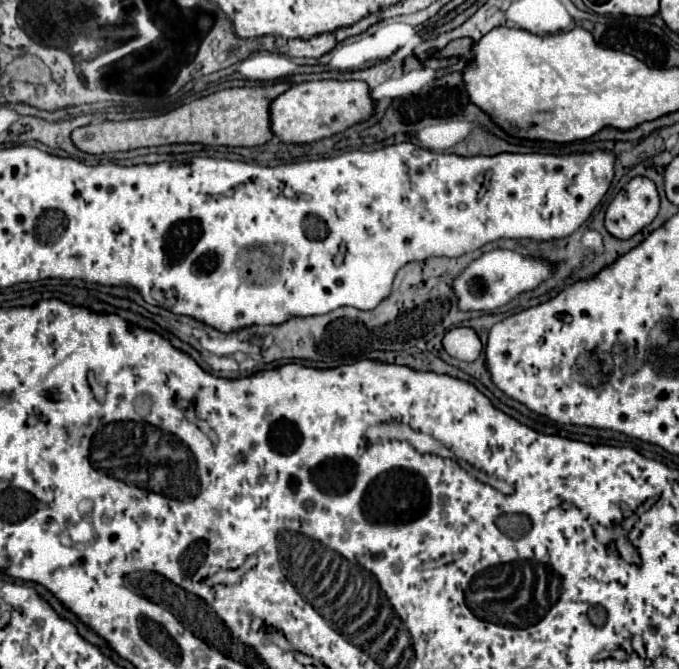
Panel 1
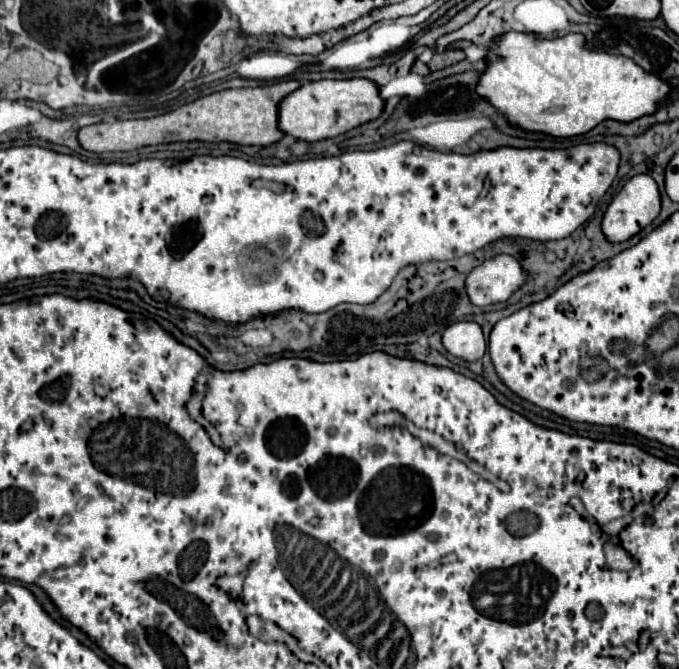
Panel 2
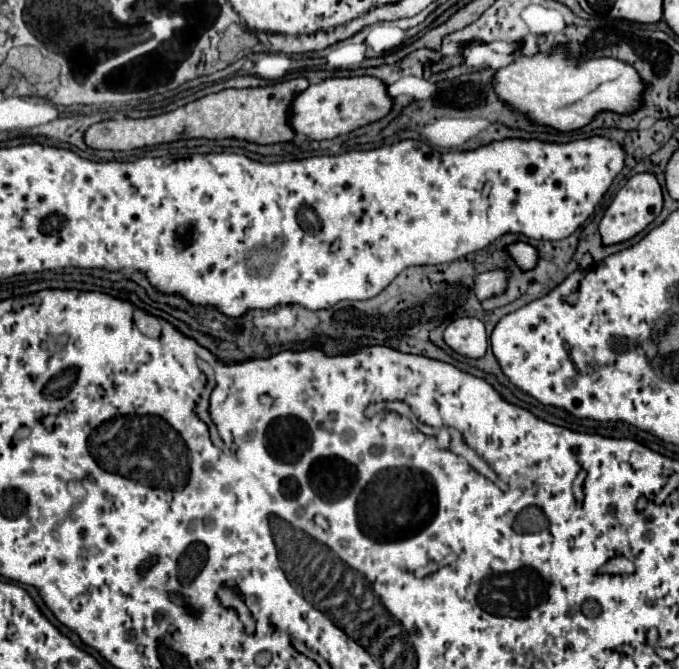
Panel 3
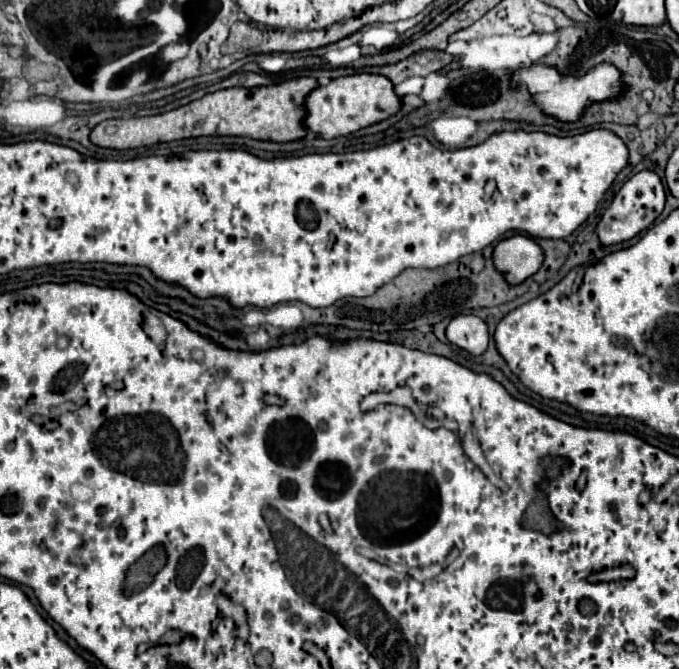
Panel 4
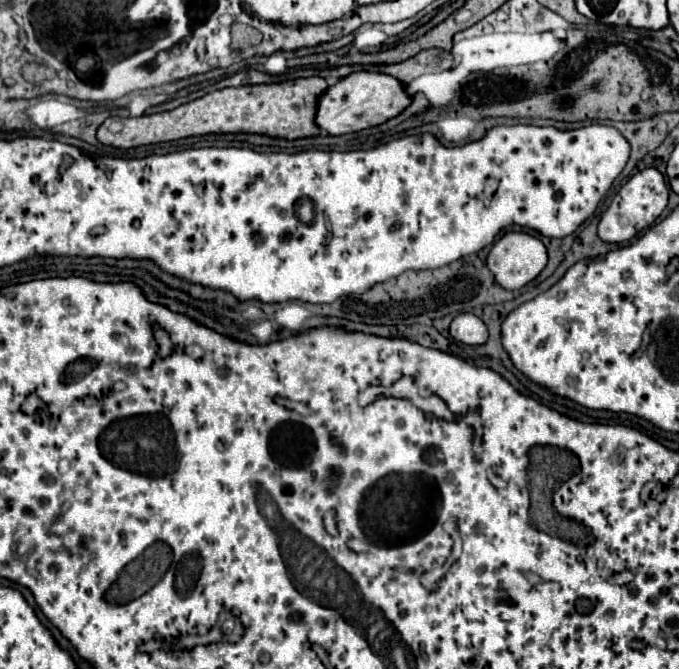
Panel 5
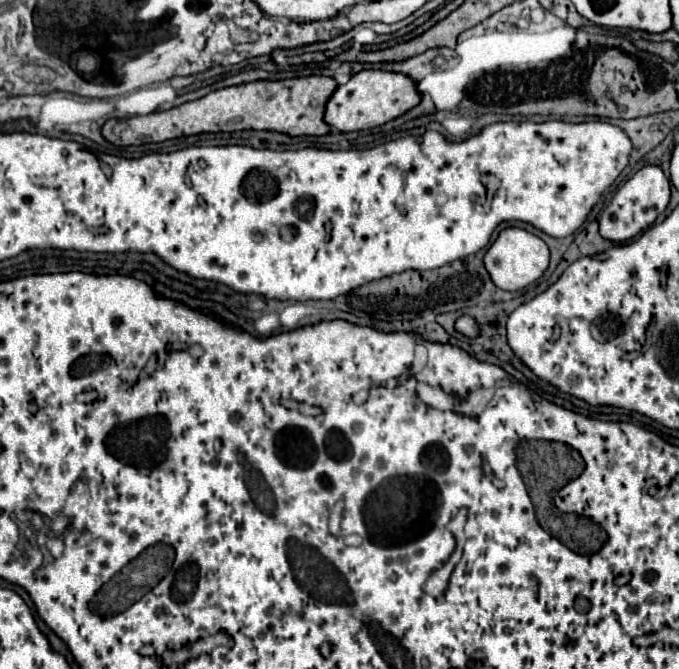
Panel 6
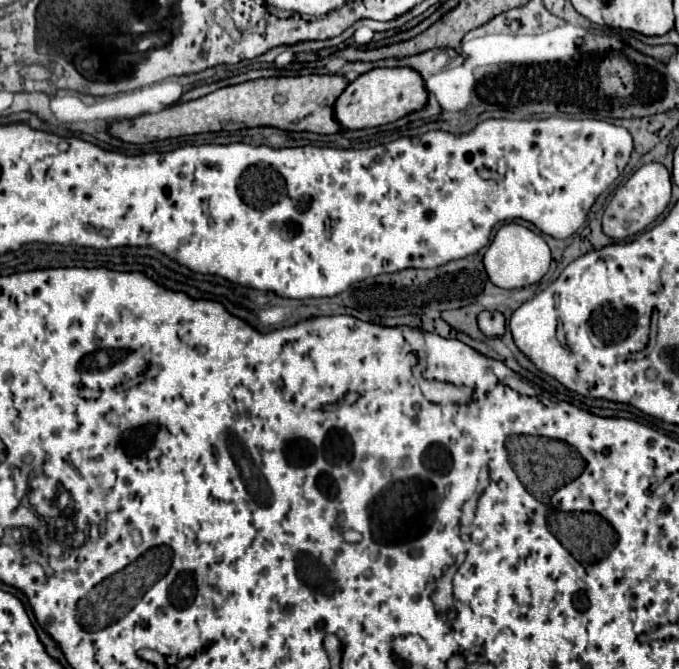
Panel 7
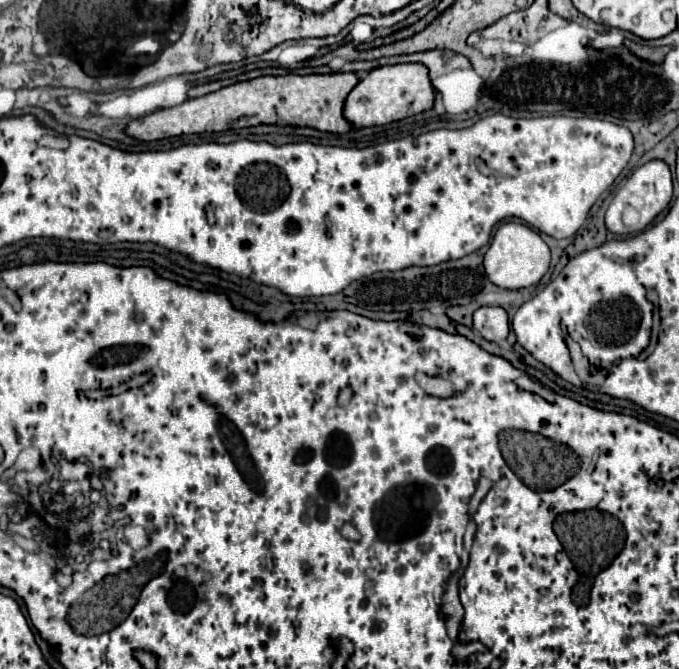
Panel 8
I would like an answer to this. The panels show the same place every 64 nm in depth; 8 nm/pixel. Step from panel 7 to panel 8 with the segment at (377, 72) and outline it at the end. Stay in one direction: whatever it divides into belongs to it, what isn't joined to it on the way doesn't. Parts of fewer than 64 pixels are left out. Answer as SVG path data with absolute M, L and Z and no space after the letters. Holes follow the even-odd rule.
M398 64L398 66L384 66L368 72L346 96L346 104L342 114L354 128L366 126L382 126L412 114L420 114L434 106L434 88L428 78L428 70L422 64Z

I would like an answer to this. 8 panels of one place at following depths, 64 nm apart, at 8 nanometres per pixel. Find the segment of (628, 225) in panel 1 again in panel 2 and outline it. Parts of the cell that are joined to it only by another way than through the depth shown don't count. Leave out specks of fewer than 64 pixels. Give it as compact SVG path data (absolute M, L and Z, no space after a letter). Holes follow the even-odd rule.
M638 174L632 180L628 180L624 184L624 188L616 194L616 198L610 202L610 206L604 214L604 220L602 220L602 232L606 234L606 238L610 242L624 242L624 240L632 238L634 234L638 234L642 228L646 228L658 214L660 214L658 186L650 176Z

